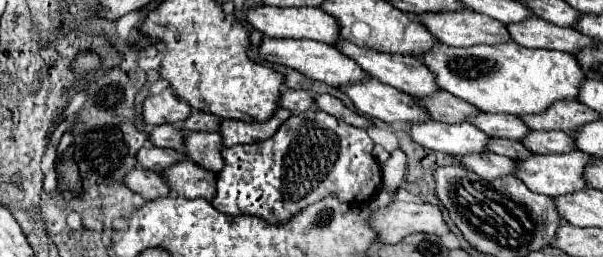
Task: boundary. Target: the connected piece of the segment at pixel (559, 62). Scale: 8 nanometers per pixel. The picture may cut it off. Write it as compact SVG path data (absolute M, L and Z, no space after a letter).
M515 42L495 46L435 46L421 58L437 76L439 88L475 104L483 112L499 112L513 116L541 114L559 100L577 100L585 72L577 58L569 52L533 50Z

